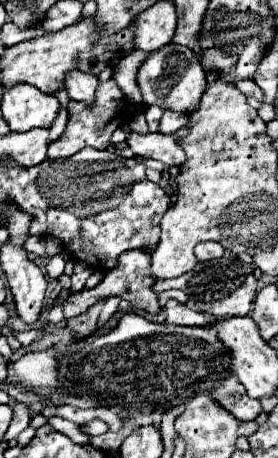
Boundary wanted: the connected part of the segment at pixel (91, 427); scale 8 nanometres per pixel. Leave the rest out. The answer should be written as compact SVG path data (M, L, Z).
M92 419L92 421L88 421L88 423L84 423L84 425L80 425L79 427L81 431L88 433L88 435L104 435L108 431L106 423L100 421L100 419Z

